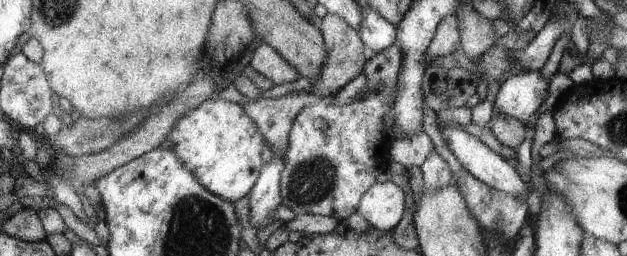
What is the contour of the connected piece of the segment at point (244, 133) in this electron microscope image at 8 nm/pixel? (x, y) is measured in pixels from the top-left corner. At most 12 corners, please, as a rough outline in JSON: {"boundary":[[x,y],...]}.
{"boundary":[[210,97],[166,147],[208,191],[251,193],[266,143],[240,104]]}

